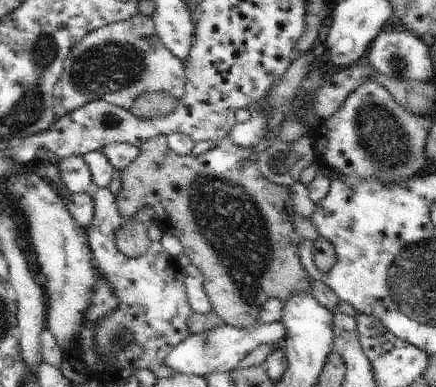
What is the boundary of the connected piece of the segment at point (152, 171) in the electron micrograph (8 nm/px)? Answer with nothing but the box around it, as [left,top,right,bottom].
[116,135,310,329]

